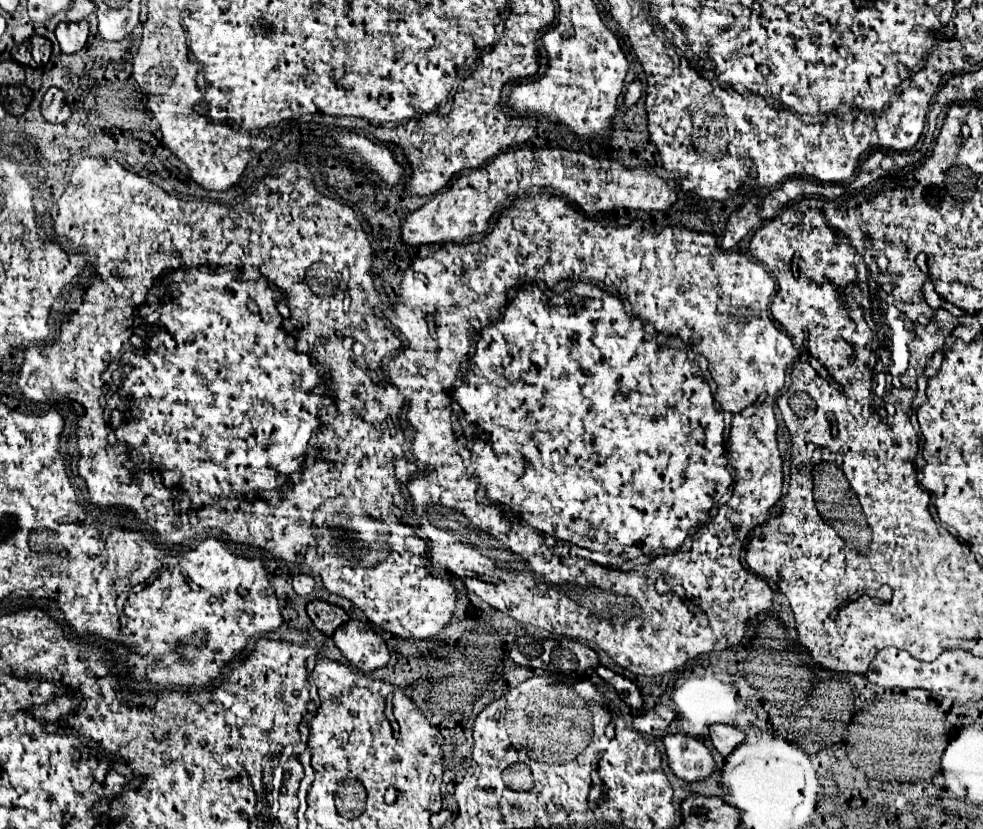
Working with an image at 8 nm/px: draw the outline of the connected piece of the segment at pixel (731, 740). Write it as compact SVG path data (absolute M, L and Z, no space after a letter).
M712 724L710 738L712 738L714 748L722 756L728 756L740 742L744 742L744 732L734 726L728 726L728 724Z

